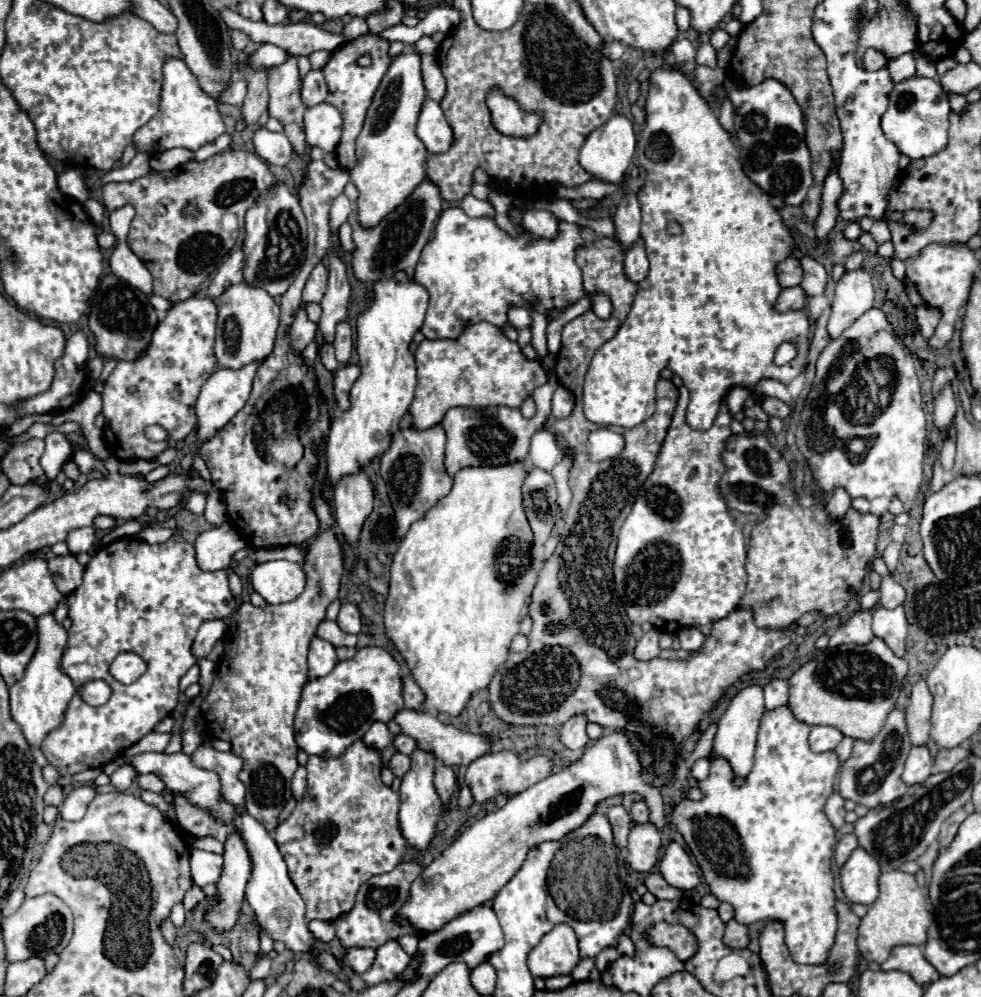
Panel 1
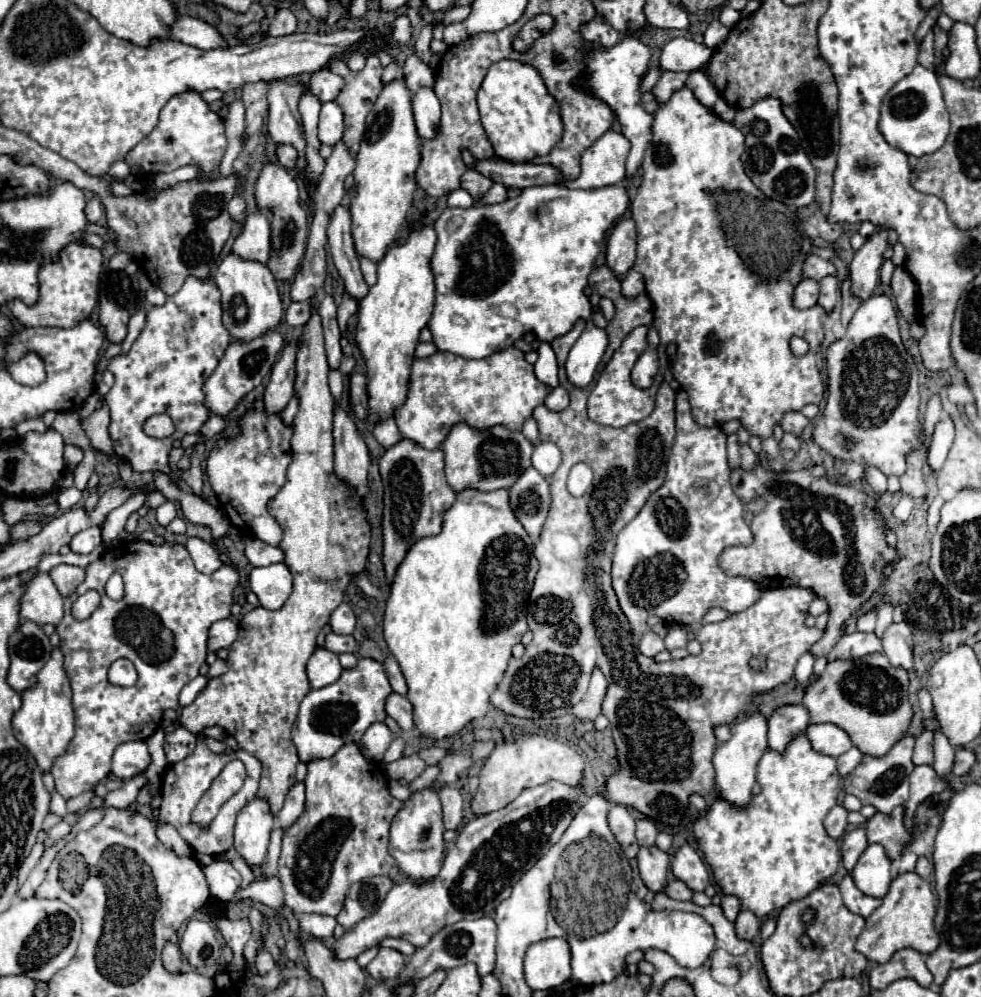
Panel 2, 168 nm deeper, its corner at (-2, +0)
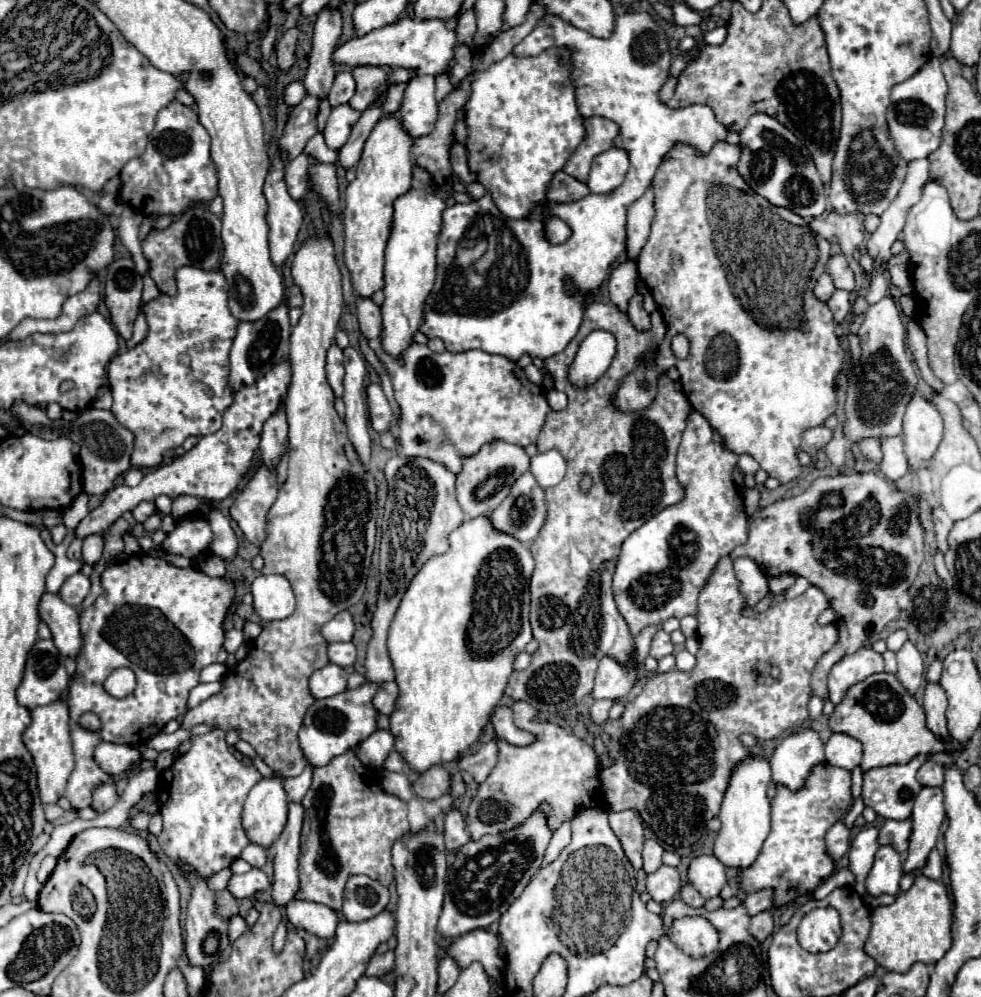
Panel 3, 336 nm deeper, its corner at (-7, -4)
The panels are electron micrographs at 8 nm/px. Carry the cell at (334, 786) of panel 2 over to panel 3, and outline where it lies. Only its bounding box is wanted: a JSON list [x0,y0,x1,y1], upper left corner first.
[295,751,409,911]

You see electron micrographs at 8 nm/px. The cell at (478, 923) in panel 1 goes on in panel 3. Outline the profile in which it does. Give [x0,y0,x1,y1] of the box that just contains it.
[439,929,505,981]

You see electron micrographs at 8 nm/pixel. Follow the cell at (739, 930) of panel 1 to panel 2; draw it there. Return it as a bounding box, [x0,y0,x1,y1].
[736,911,760,939]

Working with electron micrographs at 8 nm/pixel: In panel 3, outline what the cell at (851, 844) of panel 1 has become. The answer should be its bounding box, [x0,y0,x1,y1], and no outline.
[849,825,879,895]

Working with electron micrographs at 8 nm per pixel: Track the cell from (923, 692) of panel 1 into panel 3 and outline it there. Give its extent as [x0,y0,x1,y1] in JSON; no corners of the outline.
[917,761,943,787]

